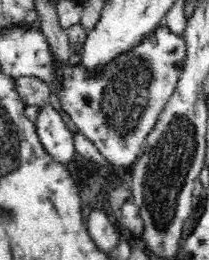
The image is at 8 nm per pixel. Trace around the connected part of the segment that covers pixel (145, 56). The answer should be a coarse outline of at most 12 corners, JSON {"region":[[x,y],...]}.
{"region":[[167,27],[103,79],[63,69],[63,109],[113,167],[131,167],[177,91]]}

